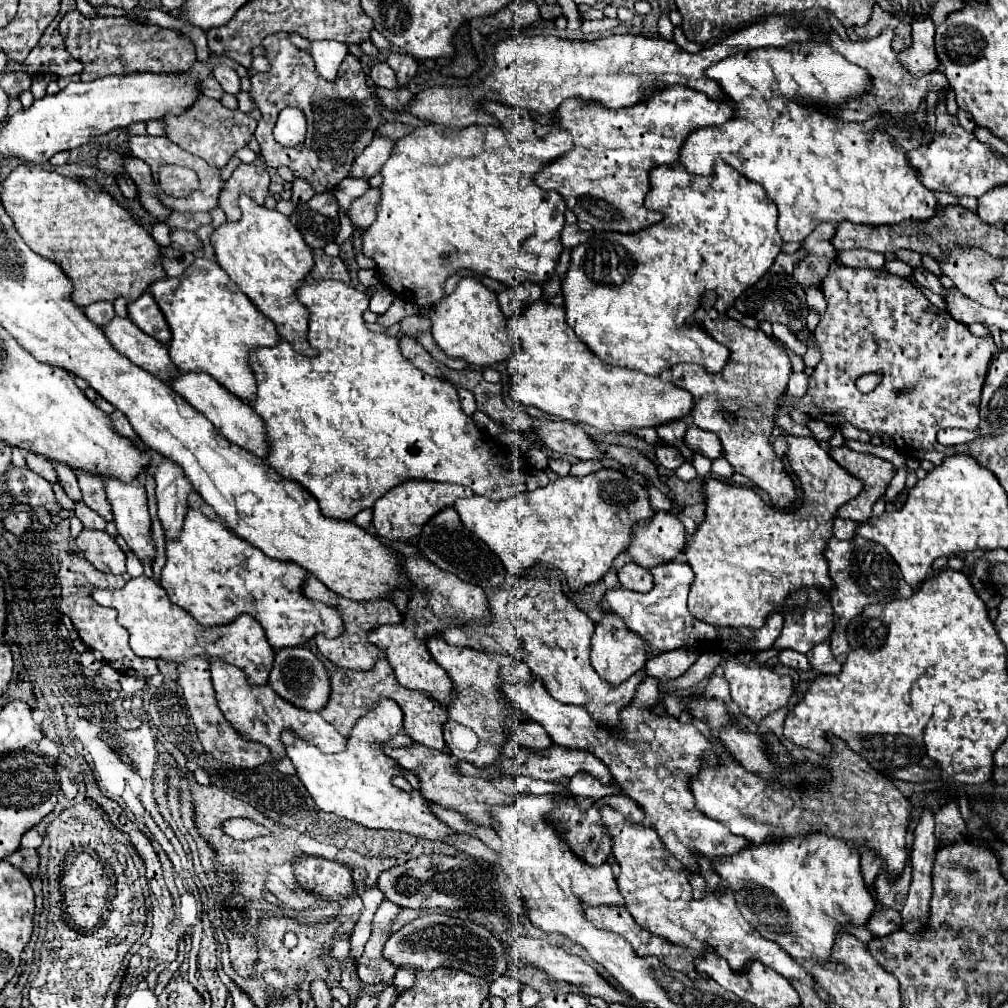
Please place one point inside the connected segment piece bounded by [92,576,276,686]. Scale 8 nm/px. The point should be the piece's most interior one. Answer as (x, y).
(158, 629)

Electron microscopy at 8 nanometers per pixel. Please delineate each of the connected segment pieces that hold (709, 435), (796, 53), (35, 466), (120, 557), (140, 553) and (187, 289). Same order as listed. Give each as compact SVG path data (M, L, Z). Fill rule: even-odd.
M690 426L684 440L692 452L702 454L710 460L716 460L722 456L722 444L714 432L706 432L706 430L698 430L696 426Z
M792 44L786 48L758 48L738 52L736 56L720 60L706 70L706 76L720 82L736 106L734 118L722 126L694 130L682 146L680 162L690 174L710 176L714 174L714 162L720 158L742 176L758 182L766 188L768 198L776 202L780 220L778 232L784 242L802 242L820 222L840 224L844 220L852 224L900 224L900 222L926 222L934 216L938 202L936 196L918 180L918 172L910 168L906 150L896 146L896 140L886 134L886 126L893 123L882 114L868 118L868 124L846 124L828 116L818 108L806 108L796 104L796 98L816 98L822 104L838 104L848 98L856 98L872 84L864 68L850 64L844 56L838 56L826 44Z
M26 454L26 462L28 462L28 468L30 468L32 472L36 472L38 476L44 476L44 480L48 480L48 482L58 482L54 464L52 464L48 458L38 456L38 454Z
M82 530L76 542L86 560L90 560L90 564L94 564L94 568L98 568L100 572L110 572L110 574L126 572L126 554L106 532Z
M104 478L104 488L106 488L108 500L112 504L114 524L118 528L120 536L126 540L128 548L138 556L140 562L154 562L156 546L152 542L152 520L150 520L148 506L146 506L146 490L144 490L144 484L142 484L142 478L136 478L130 484L120 482L116 478Z
M196 258L196 262L180 278L164 278L154 282L150 286L150 294L158 302L172 330L172 342L168 344L172 362L182 372L210 374L218 384L222 384L226 390L230 390L244 402L256 400L256 378L248 362L248 352L252 352L254 348L272 348L280 342L280 336L274 322L270 322L264 314L256 310L256 306L248 300L248 296L240 292L240 288L226 276L226 272L222 272L216 262Z

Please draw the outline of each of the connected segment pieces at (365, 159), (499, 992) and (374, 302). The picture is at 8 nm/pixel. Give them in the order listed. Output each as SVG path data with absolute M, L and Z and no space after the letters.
M374 136L370 146L356 158L350 178L372 178L376 172L380 172L382 164L386 164L396 140L386 140L386 136Z
M500 976L498 980L494 980L490 984L490 994L492 996L500 996L500 998L508 998L514 994L520 994L520 984L514 978L508 976Z
M380 286L380 290L370 298L370 310L372 310L374 314L382 316L382 314L390 308L392 300L394 300L394 294L392 294L388 288Z

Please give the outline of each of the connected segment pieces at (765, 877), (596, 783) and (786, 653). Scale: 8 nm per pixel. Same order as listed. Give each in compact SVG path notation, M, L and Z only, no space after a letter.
M810 834L806 838L788 840L782 844L762 844L750 846L740 854L716 860L712 864L714 870L720 874L722 880L728 882L728 888L736 896L738 910L742 916L760 930L760 934L776 944L780 944L794 960L808 962L808 964L822 964L824 968L834 968L844 972L846 966L832 962L830 952L838 932L850 932L850 926L864 928L872 914L878 910L874 894L868 890L862 872L860 872L860 856L844 840L828 838L822 834Z
M578 772L574 778L570 778L568 788L570 788L576 796L586 798L586 800L592 800L592 802L596 802L596 800L600 800L600 798L604 798L604 796L622 792L616 782L612 782L612 784L602 784L600 780L596 780L596 778L590 776L590 774L584 774L584 772Z
M782 650L778 658L780 658L780 662L782 662L784 666L788 666L788 668L794 668L794 670L800 670L800 672L810 670L810 664L808 664L806 656L800 654L800 652L796 652L796 650Z

